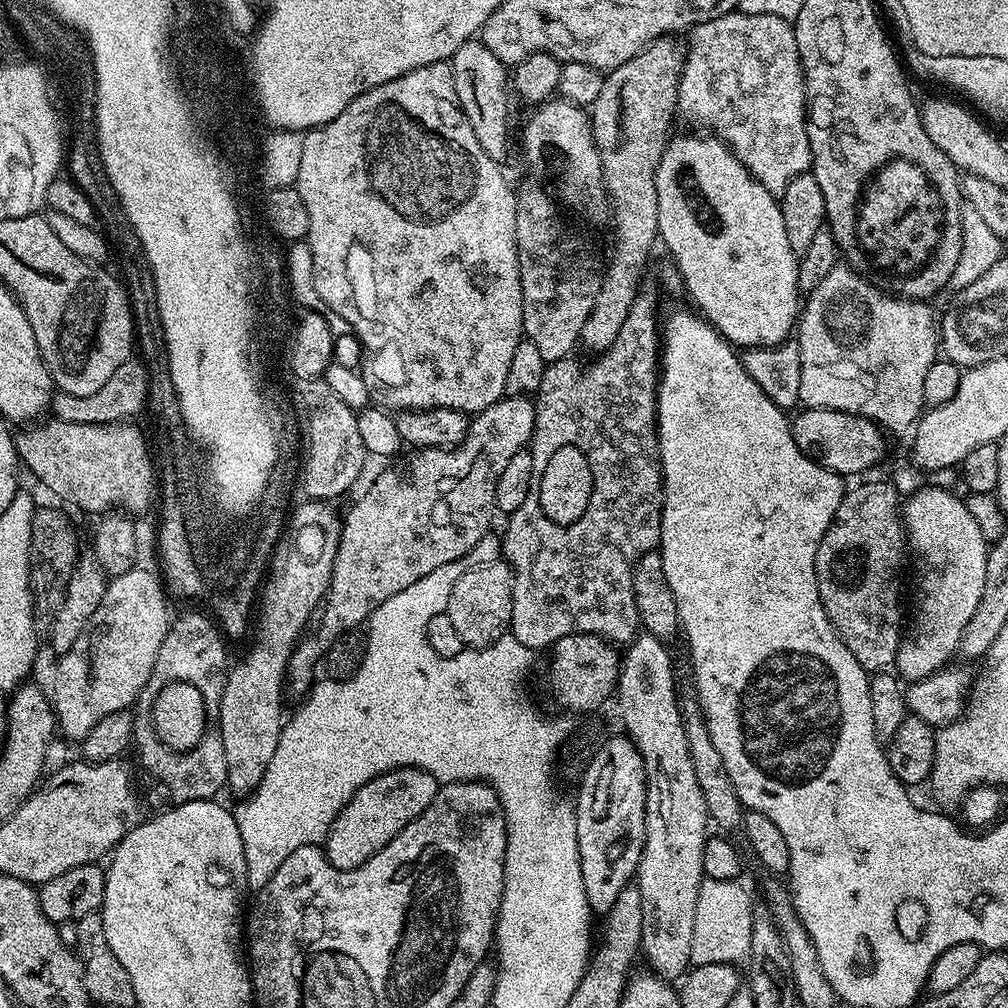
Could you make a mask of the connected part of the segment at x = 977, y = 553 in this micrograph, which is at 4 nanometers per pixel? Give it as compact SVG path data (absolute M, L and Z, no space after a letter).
M920 488L909 500L907 497L902 519L907 547L920 559L916 564L920 577L916 580L912 625L901 635L894 668L903 681L912 683L945 667L950 654L959 649L962 630L982 602L990 544L982 538L982 530L978 530L964 500L944 488Z

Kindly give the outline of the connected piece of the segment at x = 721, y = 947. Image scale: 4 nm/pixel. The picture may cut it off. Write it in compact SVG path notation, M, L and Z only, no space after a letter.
M705 878L700 884L698 890L698 906L696 907L696 913L694 914L694 942L692 943L692 964L731 964L733 966L747 961L748 951L750 950L750 926L752 925L752 905L754 903L753 897L748 897L748 892L743 888L743 883L734 880L710 880Z

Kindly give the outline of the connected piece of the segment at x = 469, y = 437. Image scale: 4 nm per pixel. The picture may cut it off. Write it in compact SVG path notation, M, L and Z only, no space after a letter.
M505 395L498 402L494 402L490 406L486 406L486 410L475 413L471 417L468 425L468 433L461 444L457 444L455 448L422 448L415 453L416 461L412 464L412 480L403 480L396 472L384 472L356 501L352 504L352 509L348 513L343 513L342 527L340 530L340 555L336 557L334 562L334 570L332 571L332 584L328 587L328 594L322 604L322 613L324 612L324 625L320 628L320 640L316 636L301 639L296 645L296 649L292 651L292 656L288 659L286 669L286 684L290 689L293 688L301 694L307 693L313 687L314 679L312 675L316 672L316 663L325 659L328 645L338 636L351 633L353 630L365 623L368 617L378 606L382 606L382 602L386 602L386 598L394 598L394 594L398 594L398 590L406 590L406 586L411 586L413 582L418 582L418 578L424 578L426 574L430 574L432 570L437 570L438 566L444 566L447 563L454 562L456 559L462 558L471 550L472 547L478 545L478 540L489 532L493 527L492 515L497 515L496 491L498 490L498 478L502 478L502 470L506 470L506 465L510 463L510 458L514 458L514 454L518 454L529 447L532 439L532 431L534 430L534 418L536 417L535 403L527 396L510 396Z

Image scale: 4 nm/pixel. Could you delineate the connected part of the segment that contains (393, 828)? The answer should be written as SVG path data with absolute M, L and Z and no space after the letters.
M395 768L366 782L366 786L358 789L350 802L346 802L330 826L322 845L328 860L338 870L354 870L362 866L362 862L378 854L382 846L389 844L407 824L426 810L426 806L430 806L430 802L434 802L437 787L434 777L421 768Z

